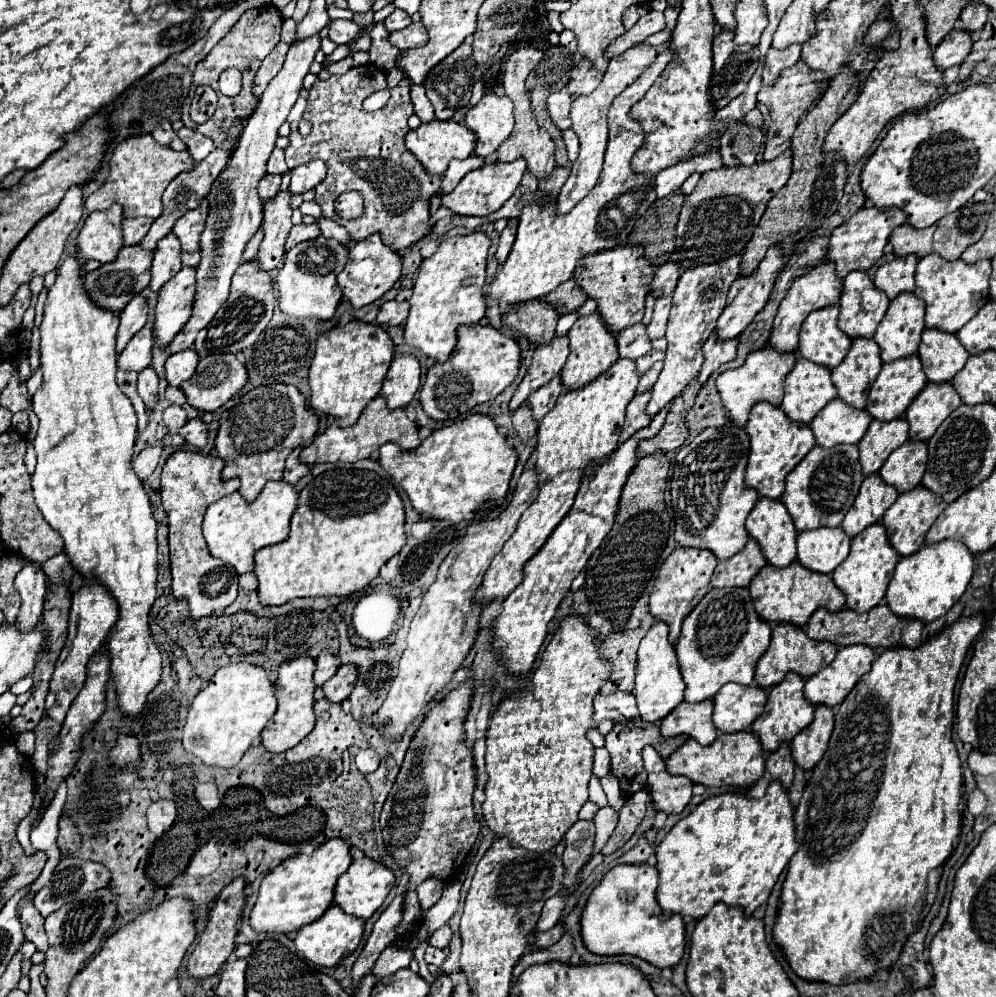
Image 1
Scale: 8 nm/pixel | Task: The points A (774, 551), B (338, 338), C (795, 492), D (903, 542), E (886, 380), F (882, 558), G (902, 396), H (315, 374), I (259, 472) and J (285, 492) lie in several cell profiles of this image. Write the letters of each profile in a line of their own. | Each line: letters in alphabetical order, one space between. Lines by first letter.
A
B H
C
D
E G
F
I
J

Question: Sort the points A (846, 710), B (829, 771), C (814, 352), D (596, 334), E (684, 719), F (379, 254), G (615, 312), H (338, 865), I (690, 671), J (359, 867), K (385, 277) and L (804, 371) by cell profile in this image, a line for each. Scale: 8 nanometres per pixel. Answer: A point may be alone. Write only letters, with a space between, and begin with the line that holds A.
A B
C
D
E
F K
G
H
I
J
L

